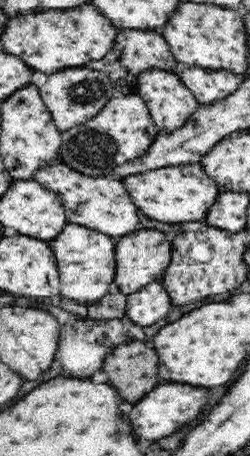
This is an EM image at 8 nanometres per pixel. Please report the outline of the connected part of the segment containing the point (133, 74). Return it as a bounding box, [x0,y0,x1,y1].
[84,29,177,95]

